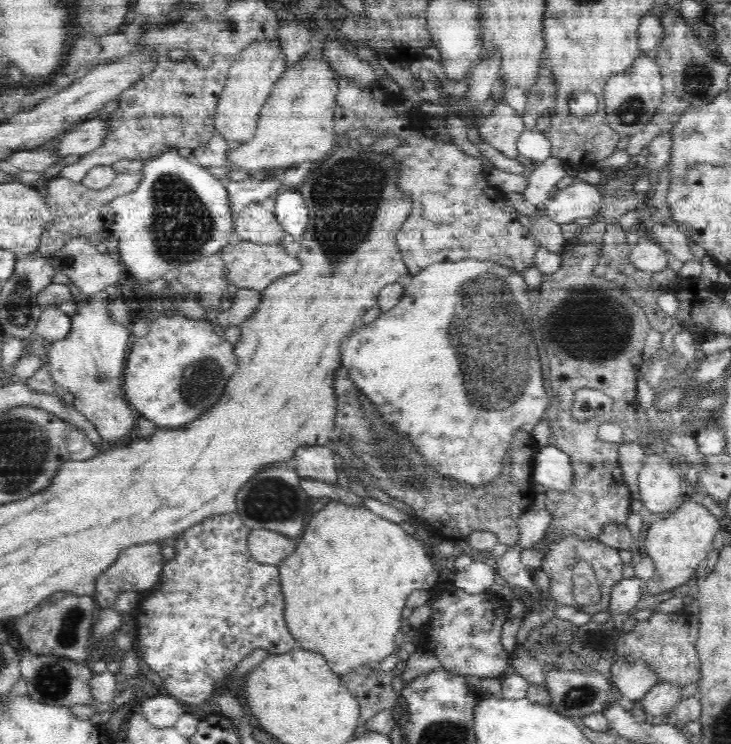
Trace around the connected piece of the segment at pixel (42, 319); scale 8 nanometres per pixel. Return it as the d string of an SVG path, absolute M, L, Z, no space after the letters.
M58 307L43 308L36 321L34 336L44 343L63 340L71 329L71 315Z

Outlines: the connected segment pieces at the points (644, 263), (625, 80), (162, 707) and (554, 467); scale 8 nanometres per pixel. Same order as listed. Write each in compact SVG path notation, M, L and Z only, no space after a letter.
M643 234L636 245L631 248L629 259L638 270L651 274L662 272L668 267L666 249L648 234Z
M638 57L630 68L611 76L604 89L606 118L610 128L620 137L641 133L656 115L663 97L663 89L659 66L655 59L650 57Z
M145 695L141 701L141 715L156 728L175 727L178 719L187 711L178 698L170 695Z
M553 444L542 445L537 448L533 459L533 483L535 488L542 491L553 489L566 492L572 486L572 472L570 459L565 452Z

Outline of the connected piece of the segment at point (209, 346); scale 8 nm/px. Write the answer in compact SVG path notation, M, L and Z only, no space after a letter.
M172 312L152 322L148 334L137 337L134 341L125 367L123 392L127 403L137 414L156 422L160 428L180 428L204 414L210 406L218 402L228 378L238 368L238 357L234 353L233 345L222 334L214 332L213 324L207 319L194 320Z

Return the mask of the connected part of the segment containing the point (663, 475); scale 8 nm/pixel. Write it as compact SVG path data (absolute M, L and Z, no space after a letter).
M651 448L644 458L638 476L639 500L643 504L643 513L667 515L675 510L683 495L680 491L683 476L662 460Z

